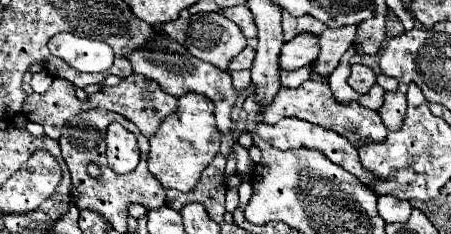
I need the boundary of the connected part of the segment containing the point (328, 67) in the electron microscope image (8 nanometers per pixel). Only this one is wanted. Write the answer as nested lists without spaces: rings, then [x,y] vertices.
[[[345,25],[345,27],[339,27],[339,29],[323,31],[319,35],[319,39],[321,39],[321,55],[313,63],[313,71],[319,73],[321,77],[331,75],[335,71],[335,67],[339,65],[343,53],[351,47],[355,35],[357,35],[355,25]]]

